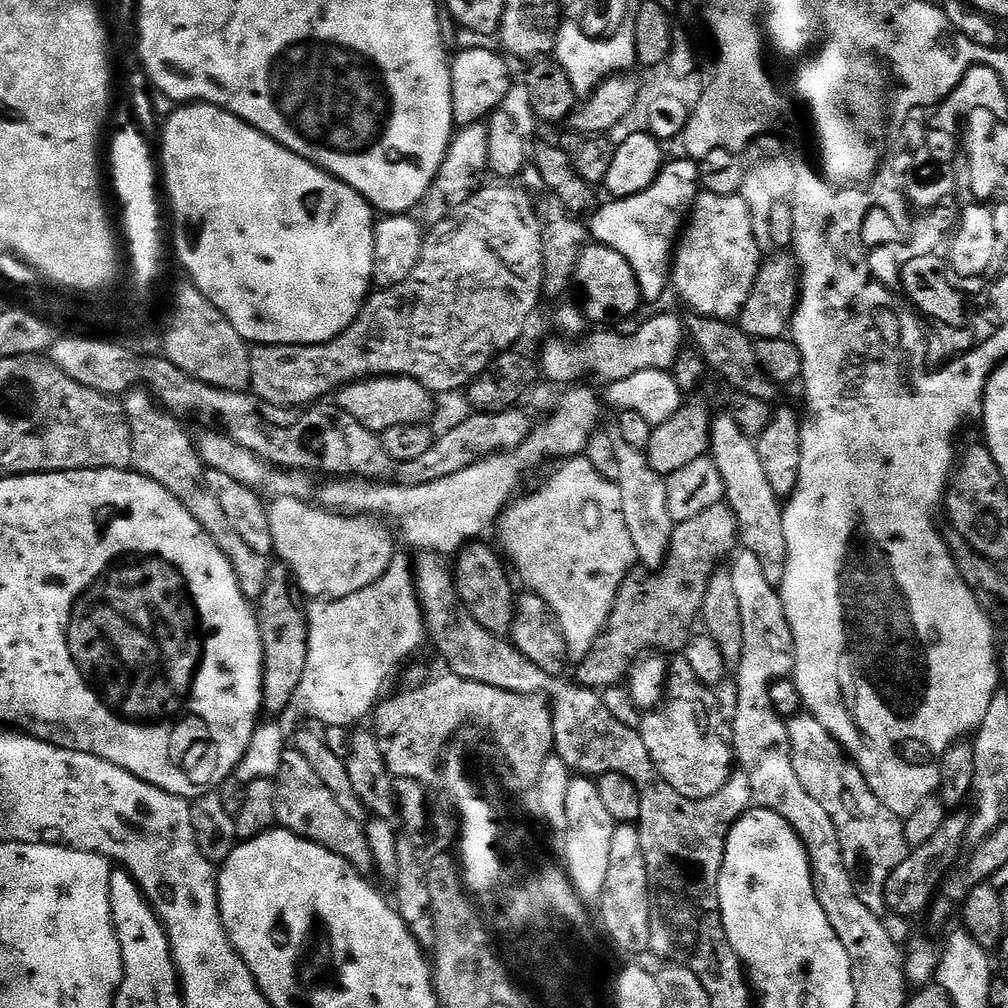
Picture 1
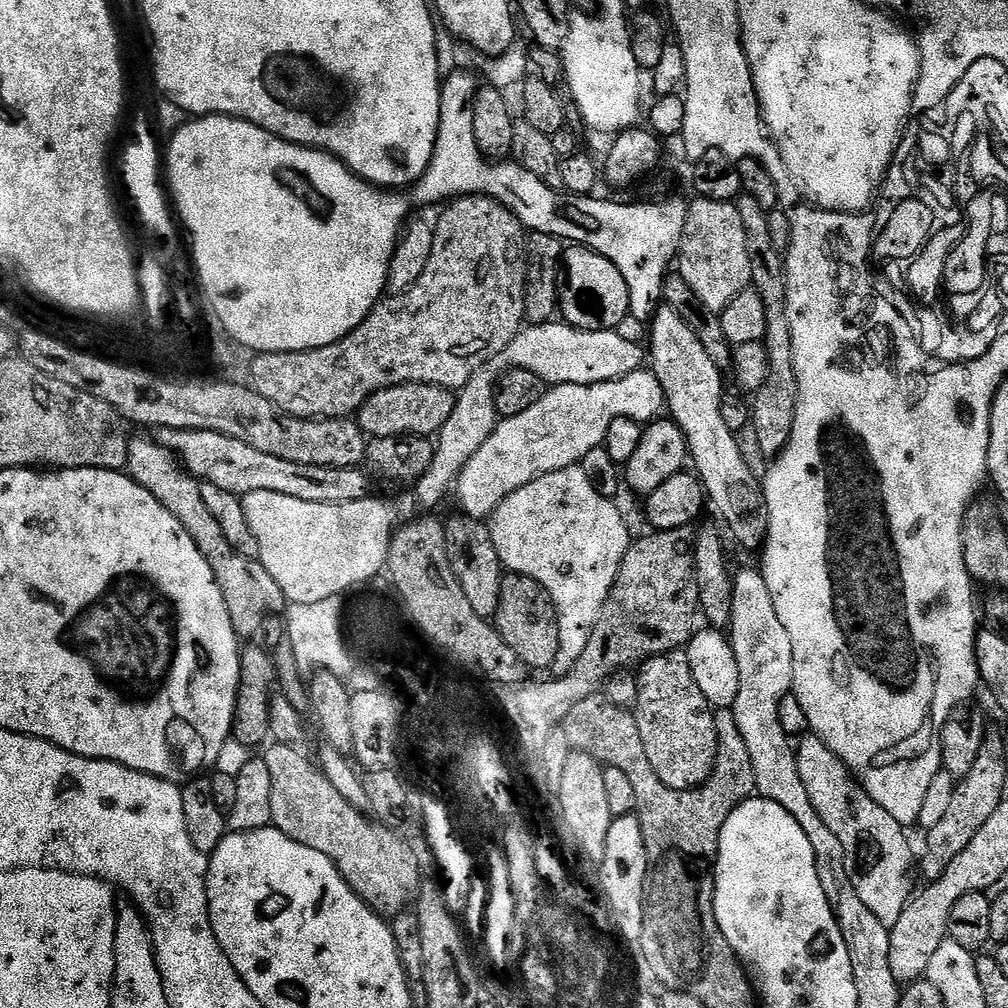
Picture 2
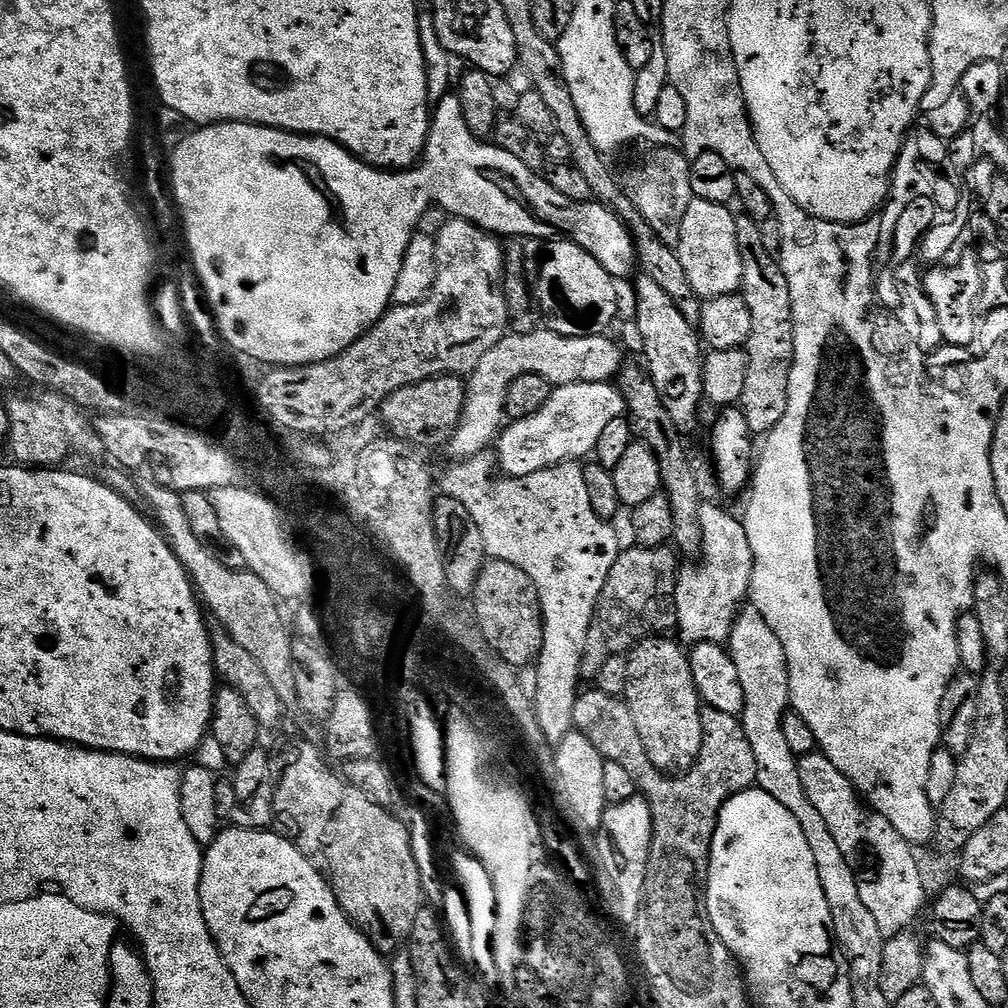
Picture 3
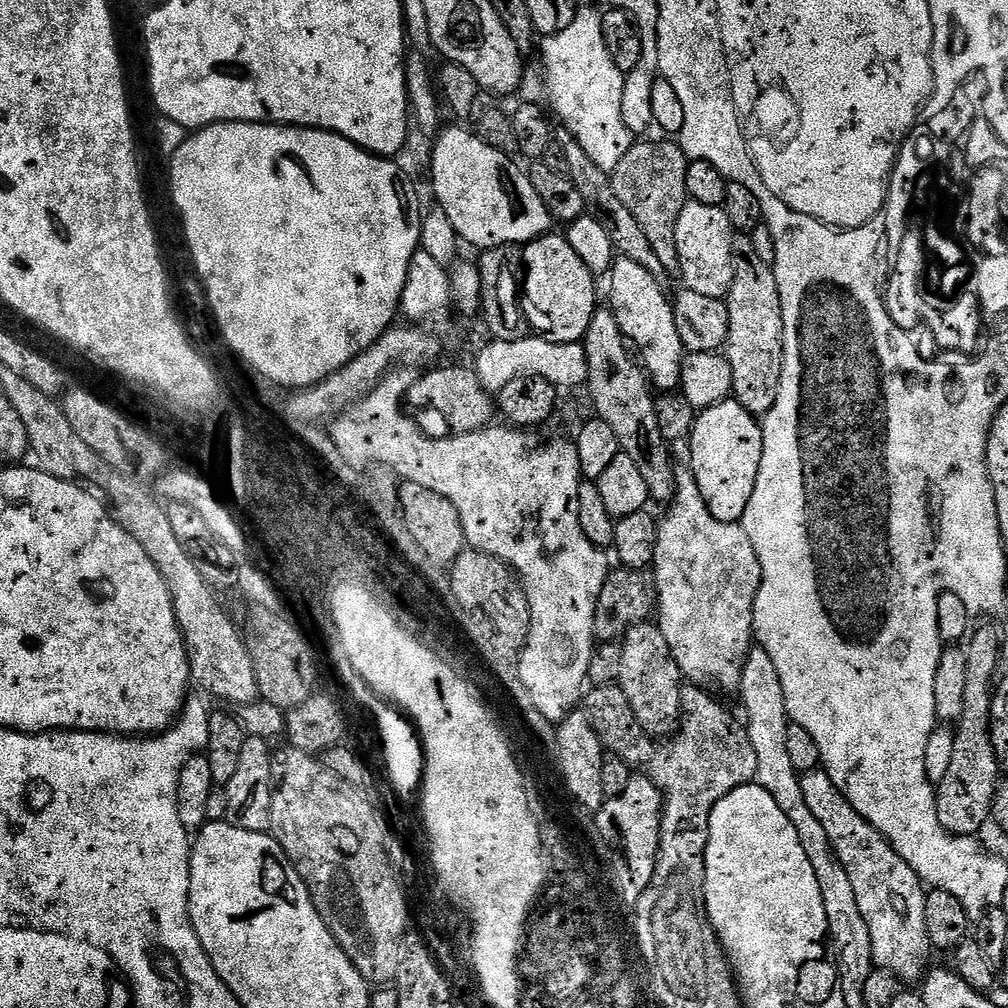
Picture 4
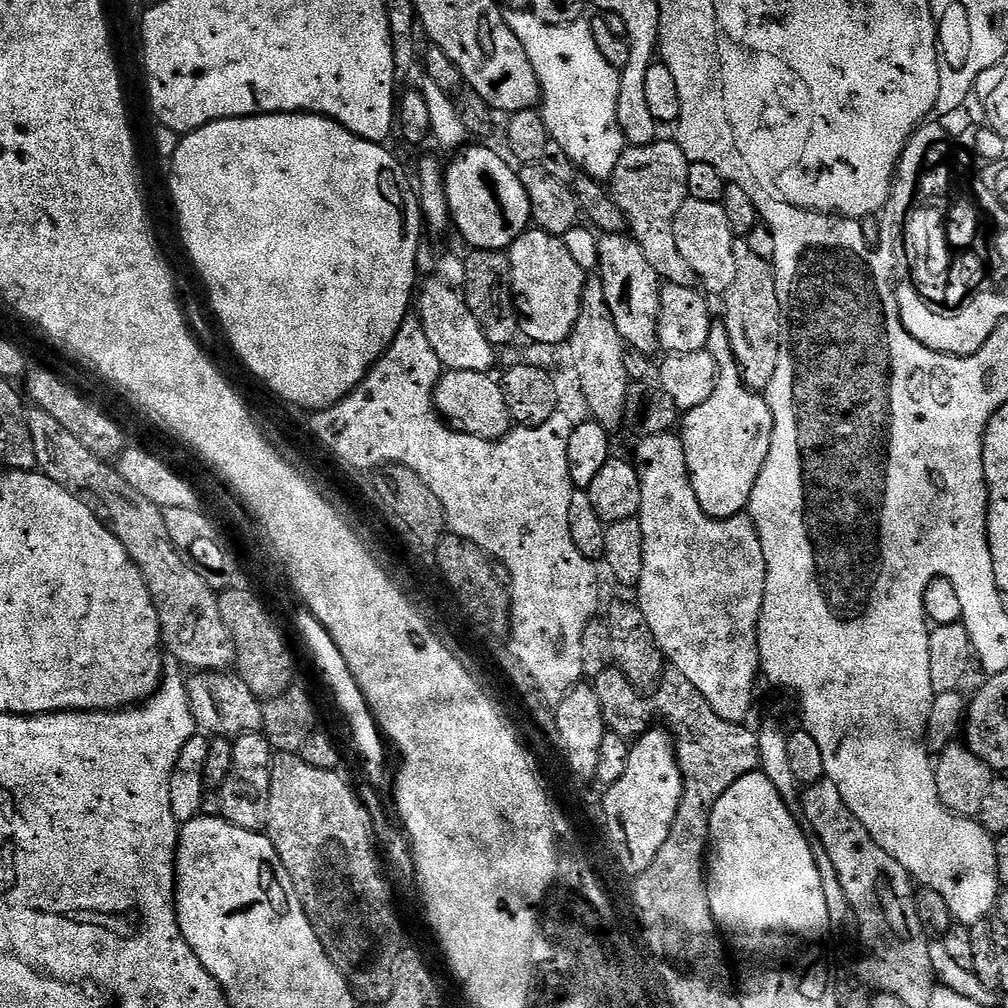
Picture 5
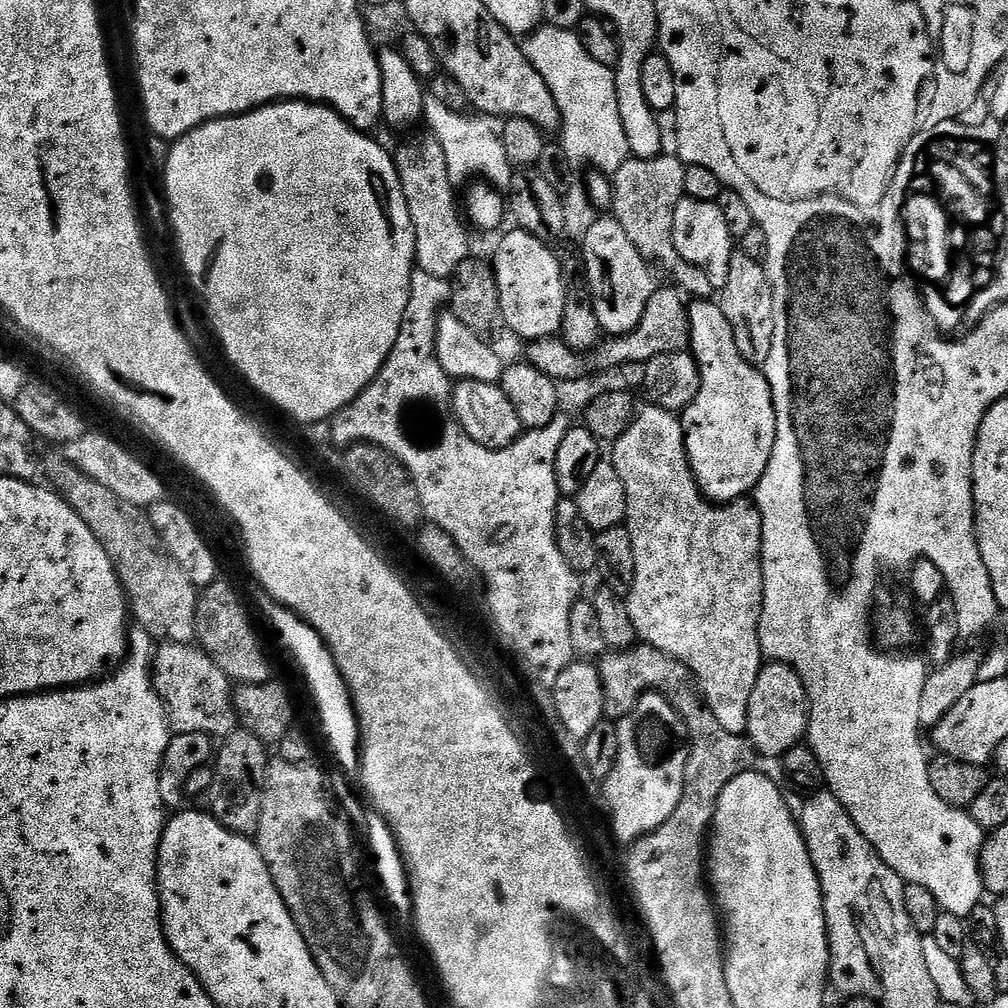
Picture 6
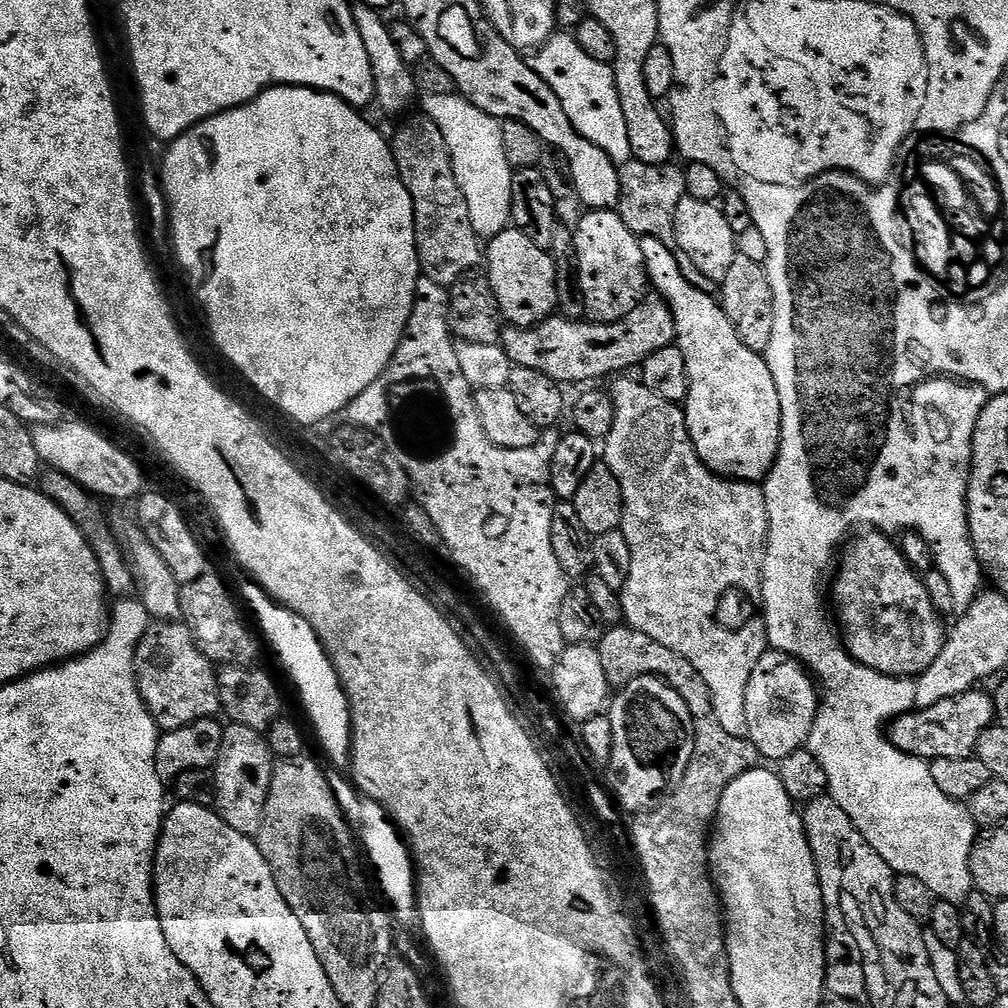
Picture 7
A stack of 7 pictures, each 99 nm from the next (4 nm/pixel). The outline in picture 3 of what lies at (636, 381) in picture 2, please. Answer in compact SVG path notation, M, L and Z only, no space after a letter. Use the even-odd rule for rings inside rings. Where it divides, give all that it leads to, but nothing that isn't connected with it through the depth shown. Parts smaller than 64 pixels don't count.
M582 382L553 387L546 406L538 414L511 421L499 433L494 444L495 463L504 476L529 476L556 464L583 461L583 456L595 453L604 427L625 412L624 396L615 383Z

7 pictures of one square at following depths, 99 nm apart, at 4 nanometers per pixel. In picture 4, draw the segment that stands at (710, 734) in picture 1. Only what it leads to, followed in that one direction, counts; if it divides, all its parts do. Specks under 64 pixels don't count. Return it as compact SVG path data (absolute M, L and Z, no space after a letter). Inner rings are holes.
M644 621L632 627L622 638L623 672L618 686L630 702L633 721L643 730L664 736L677 729L683 715L681 690L684 675L673 656L666 636L657 623Z

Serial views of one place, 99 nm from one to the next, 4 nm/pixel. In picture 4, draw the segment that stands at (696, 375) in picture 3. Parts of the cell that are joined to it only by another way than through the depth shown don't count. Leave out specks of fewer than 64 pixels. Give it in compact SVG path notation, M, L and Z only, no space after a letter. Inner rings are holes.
M620 256L613 263L610 279L612 279L610 307L618 318L622 334L635 347L636 344L640 347L639 359L649 381L661 393L675 393L682 378L686 349L679 334L673 301L660 289L661 281L653 272L626 256Z

